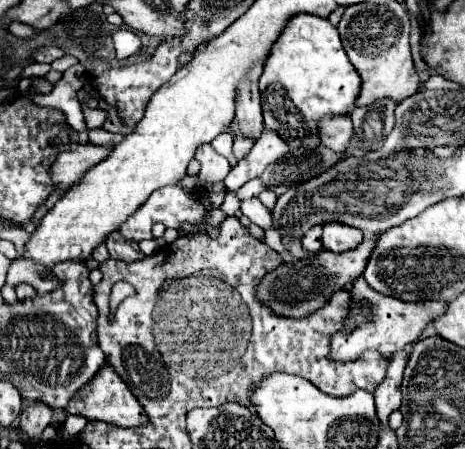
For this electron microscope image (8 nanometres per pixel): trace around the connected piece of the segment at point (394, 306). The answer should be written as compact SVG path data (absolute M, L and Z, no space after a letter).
M362 277L354 281L352 293L352 305L350 305L350 317L346 323L346 329L336 333L332 337L332 359L334 361L354 361L368 349L380 351L384 357L390 357L392 353L404 349L406 345L414 343L428 323L432 323L436 317L440 317L448 303L444 301L422 301L422 303L406 303L396 297L388 297L382 293L376 293Z

